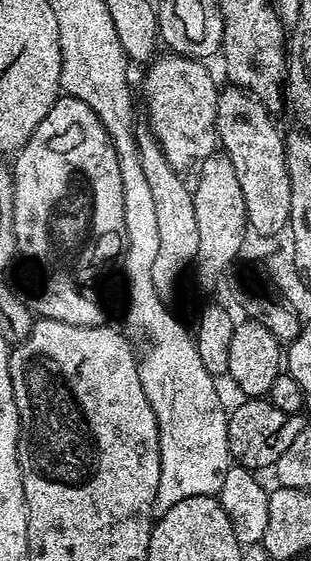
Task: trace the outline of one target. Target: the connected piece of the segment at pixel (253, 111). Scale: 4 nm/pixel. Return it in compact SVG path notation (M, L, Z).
M233 86L220 90L219 108L215 110L217 139L222 154L233 165L237 185L241 185L243 207L247 210L247 227L259 235L286 232L291 222L287 149L284 136L281 131L279 135L274 121L272 113L246 91Z

